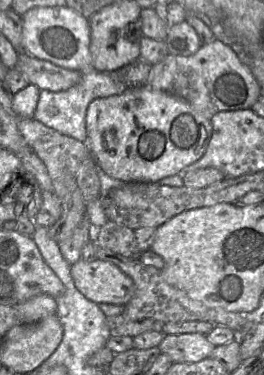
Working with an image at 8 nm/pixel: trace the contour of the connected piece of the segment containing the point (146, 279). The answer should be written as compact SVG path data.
M94 241L95 257L97 260L107 261L116 265L121 271L128 275L134 283L134 294L124 305L121 314L109 317L108 323L113 335L113 330L126 322L142 319L153 319L163 324L167 322L183 321L208 321L214 325L222 325L232 329L237 335L245 333L245 316L237 312L228 312L222 308L209 308L202 302L194 300L184 292L169 285L161 274L161 271L153 266L143 264L138 258L124 257L107 250Z

